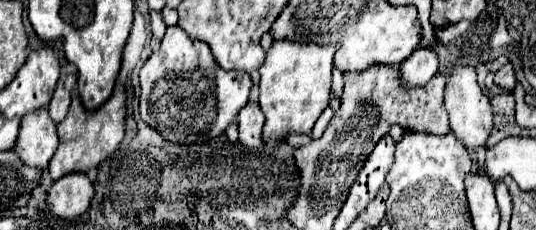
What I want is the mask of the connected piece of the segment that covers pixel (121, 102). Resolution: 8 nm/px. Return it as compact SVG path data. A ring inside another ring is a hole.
M116 83L116 89L108 103L104 103L98 111L86 111L82 107L82 101L78 93L72 93L72 105L66 115L66 119L58 125L58 137L60 145L56 155L52 157L48 171L52 181L58 181L66 173L88 173L90 169L98 167L104 159L108 159L120 145L124 137L124 117L126 117L126 93L120 83Z

